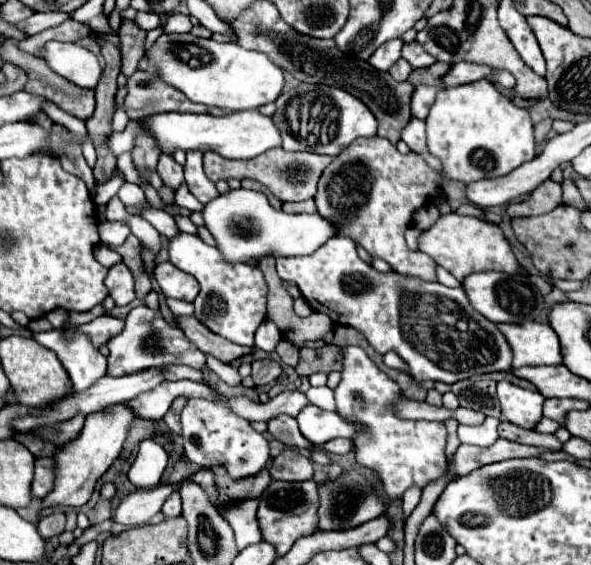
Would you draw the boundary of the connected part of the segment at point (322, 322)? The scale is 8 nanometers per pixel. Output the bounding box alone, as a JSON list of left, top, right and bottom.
[259,258,331,346]

